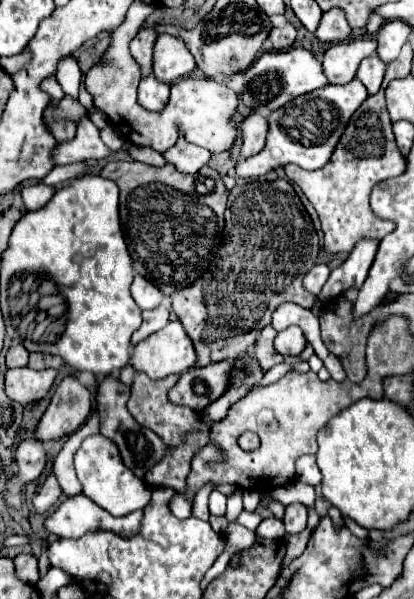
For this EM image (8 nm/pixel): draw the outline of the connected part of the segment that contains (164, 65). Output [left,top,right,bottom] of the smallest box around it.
[153,34,195,84]

